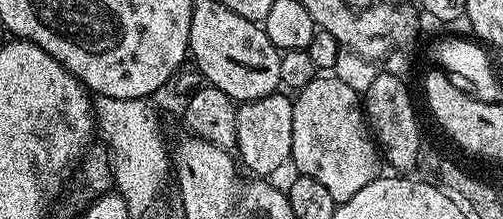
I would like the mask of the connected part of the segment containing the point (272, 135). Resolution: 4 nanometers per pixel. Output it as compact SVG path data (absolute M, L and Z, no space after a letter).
M276 93L269 97L254 99L237 107L237 159L244 168L248 167L255 177L271 177L274 171L288 166L293 145L293 109L292 96Z

